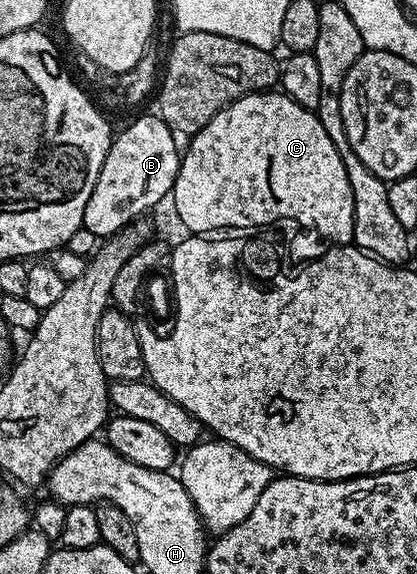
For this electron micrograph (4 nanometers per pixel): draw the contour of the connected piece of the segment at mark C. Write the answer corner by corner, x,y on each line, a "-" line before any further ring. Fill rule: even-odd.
261,92
247,94
237,102
231,102
223,110
218,111
197,134
191,135
188,151
183,151
180,159
180,171
176,182
172,185
170,203
176,209
182,225
188,229
187,233
192,236
208,236
213,232
260,232
256,230
272,230
276,226
278,233
284,237
288,245
288,254
297,258
297,263
303,264
314,258
321,258
326,251
333,246
347,246
352,242
354,232
354,196
350,192
350,180
346,176
346,168
342,164
342,156
338,156
338,148
334,148
334,140
326,136
326,128
322,128
322,120
314,110
302,108
294,100
290,100
283,92

